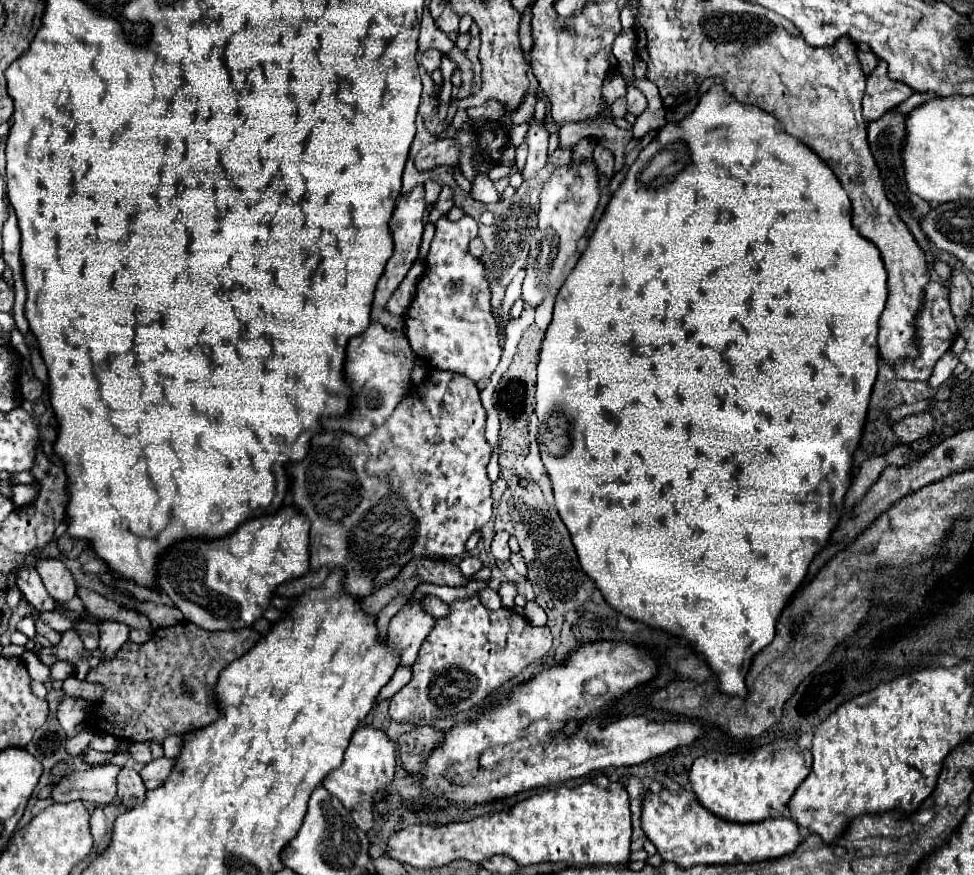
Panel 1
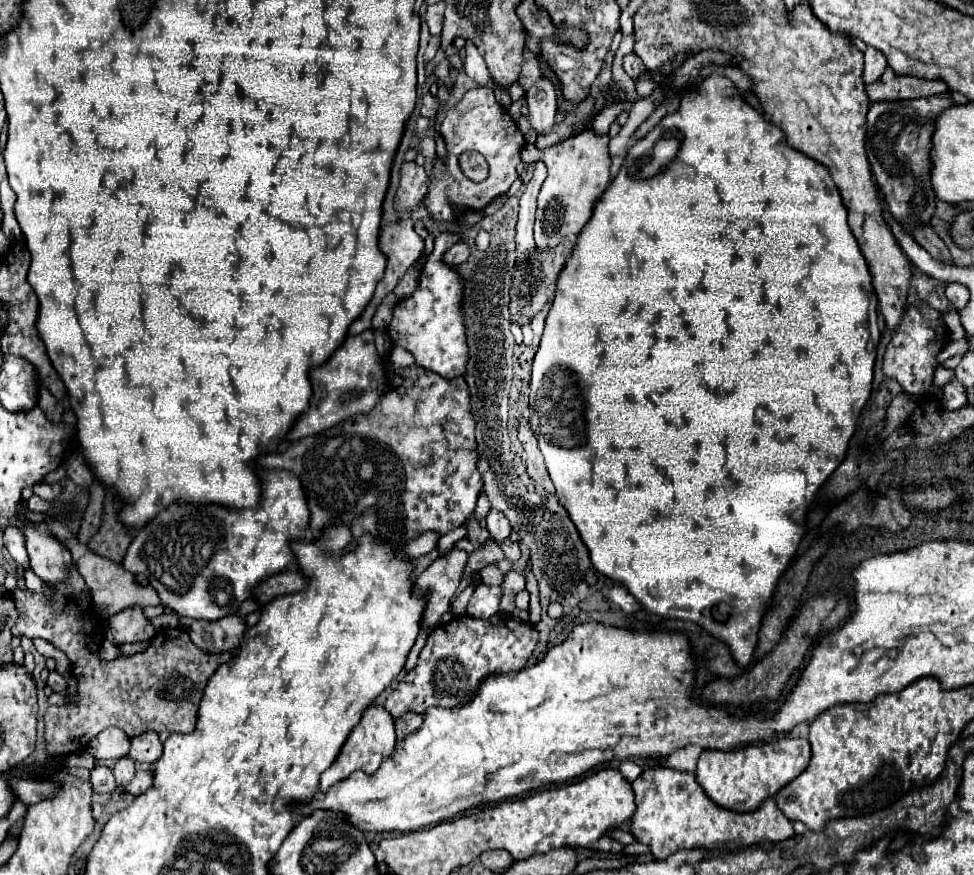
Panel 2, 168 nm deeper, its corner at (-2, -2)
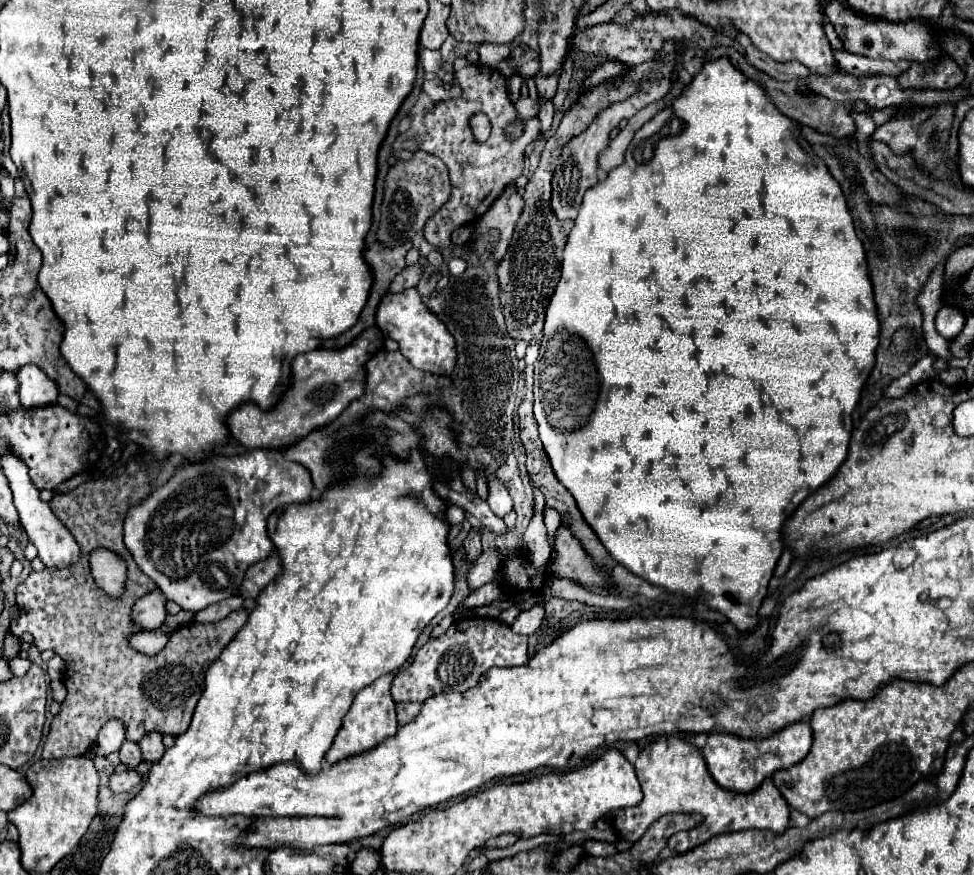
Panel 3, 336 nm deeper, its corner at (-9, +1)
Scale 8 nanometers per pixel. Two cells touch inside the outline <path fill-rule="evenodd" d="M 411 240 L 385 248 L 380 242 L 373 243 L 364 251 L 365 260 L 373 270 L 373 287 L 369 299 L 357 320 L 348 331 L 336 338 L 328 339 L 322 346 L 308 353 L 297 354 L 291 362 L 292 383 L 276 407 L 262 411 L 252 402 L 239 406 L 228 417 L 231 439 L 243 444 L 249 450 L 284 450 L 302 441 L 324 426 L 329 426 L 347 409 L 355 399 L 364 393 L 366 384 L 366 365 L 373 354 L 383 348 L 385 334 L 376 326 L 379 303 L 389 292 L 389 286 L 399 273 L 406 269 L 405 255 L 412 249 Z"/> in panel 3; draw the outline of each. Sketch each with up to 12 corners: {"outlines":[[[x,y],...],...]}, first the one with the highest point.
{"outlines":[[[411,240],[385,248],[364,251],[373,270],[369,299],[348,331],[322,343],[341,349],[368,327],[376,326],[379,303],[406,269]],[[368,327],[341,349],[291,362],[276,407],[228,417],[249,450],[284,450],[363,395],[386,336]]]}

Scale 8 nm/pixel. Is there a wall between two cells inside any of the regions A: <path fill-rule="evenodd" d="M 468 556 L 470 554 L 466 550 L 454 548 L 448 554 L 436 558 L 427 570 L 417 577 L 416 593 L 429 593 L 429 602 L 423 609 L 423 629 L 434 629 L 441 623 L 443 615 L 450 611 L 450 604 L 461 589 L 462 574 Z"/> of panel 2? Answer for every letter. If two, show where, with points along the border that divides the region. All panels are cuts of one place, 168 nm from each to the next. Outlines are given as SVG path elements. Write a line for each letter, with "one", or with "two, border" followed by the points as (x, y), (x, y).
A: one

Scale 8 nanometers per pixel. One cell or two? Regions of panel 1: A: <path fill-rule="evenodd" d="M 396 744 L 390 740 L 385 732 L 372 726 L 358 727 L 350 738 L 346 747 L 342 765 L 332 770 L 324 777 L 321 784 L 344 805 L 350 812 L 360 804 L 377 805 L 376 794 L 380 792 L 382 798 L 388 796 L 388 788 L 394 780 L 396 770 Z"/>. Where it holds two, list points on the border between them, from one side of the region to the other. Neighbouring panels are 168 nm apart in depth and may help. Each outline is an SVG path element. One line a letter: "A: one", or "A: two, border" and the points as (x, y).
A: one

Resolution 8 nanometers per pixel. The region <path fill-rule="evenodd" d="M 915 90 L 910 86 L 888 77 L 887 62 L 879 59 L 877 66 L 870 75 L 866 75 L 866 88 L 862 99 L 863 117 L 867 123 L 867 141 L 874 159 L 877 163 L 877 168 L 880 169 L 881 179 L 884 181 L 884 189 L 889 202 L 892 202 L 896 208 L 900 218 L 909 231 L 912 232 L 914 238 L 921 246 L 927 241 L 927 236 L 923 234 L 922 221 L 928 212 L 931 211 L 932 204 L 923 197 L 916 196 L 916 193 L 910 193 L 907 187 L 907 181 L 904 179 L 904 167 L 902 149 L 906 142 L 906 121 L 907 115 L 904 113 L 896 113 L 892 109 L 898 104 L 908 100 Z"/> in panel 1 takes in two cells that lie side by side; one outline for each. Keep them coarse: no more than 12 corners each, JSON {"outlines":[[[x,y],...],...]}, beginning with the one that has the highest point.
{"outlines":[[[879,59],[862,99],[866,123],[908,100],[915,90],[888,77]],[[907,115],[867,123],[867,141],[892,202],[918,244],[932,204],[910,193],[902,149]]]}

